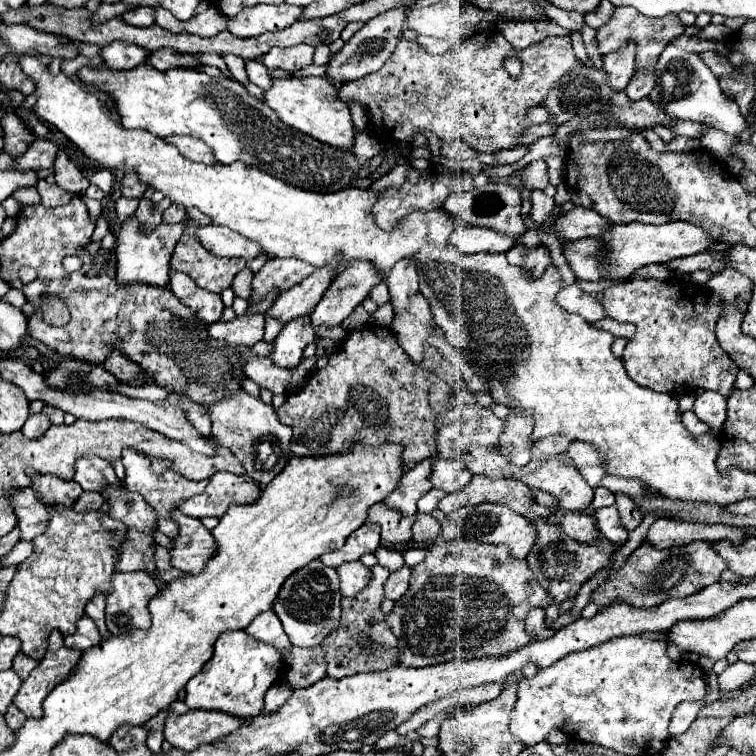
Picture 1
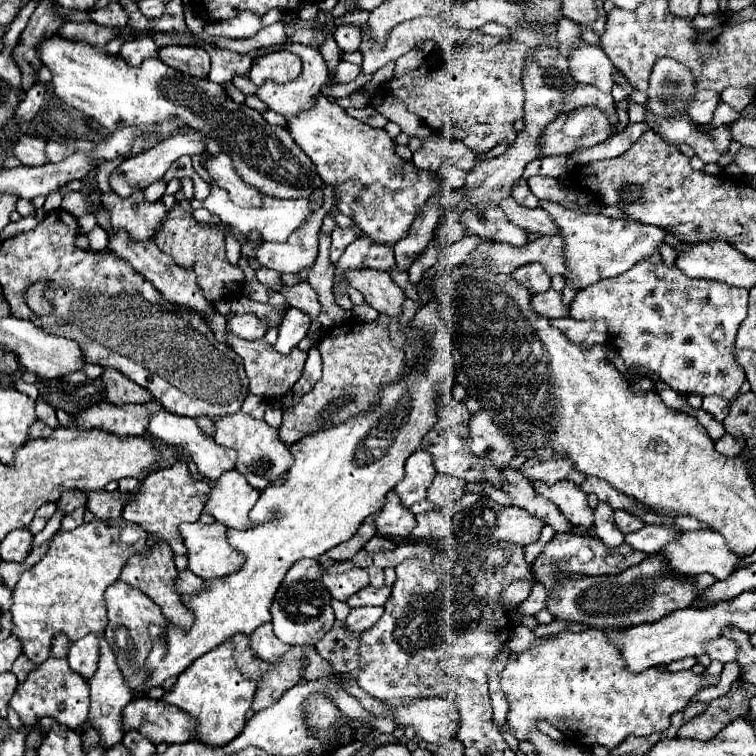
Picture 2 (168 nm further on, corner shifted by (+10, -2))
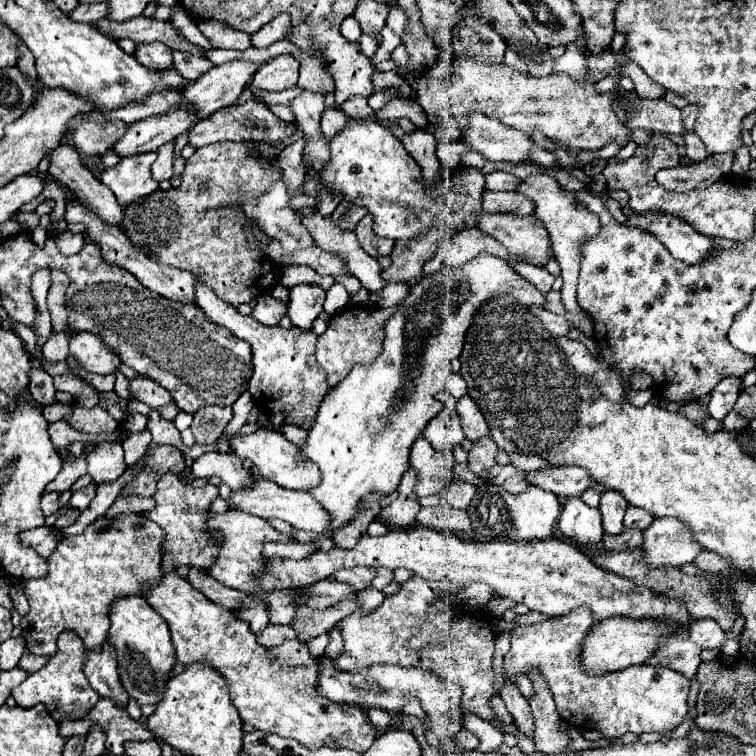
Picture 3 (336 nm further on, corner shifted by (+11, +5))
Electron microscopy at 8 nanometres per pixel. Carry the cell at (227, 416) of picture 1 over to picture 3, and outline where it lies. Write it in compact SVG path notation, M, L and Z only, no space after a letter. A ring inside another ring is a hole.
M257 430L255 434L233 438L231 448L237 456L241 456L241 458L245 458L253 464L251 470L253 470L255 476L271 480L281 488L309 490L309 488L315 488L321 482L321 472L317 472L317 466L309 464L309 460L297 460L297 446L291 444L277 430Z

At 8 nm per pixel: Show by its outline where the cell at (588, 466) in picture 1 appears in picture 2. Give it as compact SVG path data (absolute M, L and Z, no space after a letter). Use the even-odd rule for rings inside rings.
M566 455L554 457L550 461L538 461L538 459L528 459L522 465L522 475L526 479L534 479L534 481L544 481L548 485L556 483L558 479L566 479L568 473L574 469L572 461L566 459Z

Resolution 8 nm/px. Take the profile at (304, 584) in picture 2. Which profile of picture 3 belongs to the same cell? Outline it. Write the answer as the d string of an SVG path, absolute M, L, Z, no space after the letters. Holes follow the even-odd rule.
M345 598L345 600L341 600L341 604L335 604L325 610L309 610L307 606L301 604L297 610L293 628L299 632L299 640L305 642L323 632L329 632L339 620L353 614L357 610L357 604L359 602L355 598Z

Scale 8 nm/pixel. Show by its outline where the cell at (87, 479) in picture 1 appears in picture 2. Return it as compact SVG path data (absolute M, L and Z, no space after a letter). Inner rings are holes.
M84 491L88 501L86 507L98 517L98 519L118 519L122 515L122 507L128 503L130 495L120 491Z

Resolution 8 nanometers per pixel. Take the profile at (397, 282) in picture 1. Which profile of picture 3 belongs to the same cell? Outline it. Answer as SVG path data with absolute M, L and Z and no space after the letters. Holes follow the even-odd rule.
M413 130L403 136L403 146L411 152L411 156L421 164L421 170L425 172L425 180L433 182L439 170L439 158L435 154L435 136L425 130Z

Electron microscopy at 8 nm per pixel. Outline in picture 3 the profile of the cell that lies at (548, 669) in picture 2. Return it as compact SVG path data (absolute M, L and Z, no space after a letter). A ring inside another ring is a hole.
M575 608L573 612L549 618L539 624L513 626L511 650L505 654L505 678L515 682L515 674L529 674L533 666L545 676L557 712L569 726L583 726L601 730L605 738L621 738L623 734L669 732L675 730L687 714L689 680L669 668L661 666L631 666L605 676L587 676L581 668L581 644L593 626L589 608ZM583 720L583 724L581 724Z

